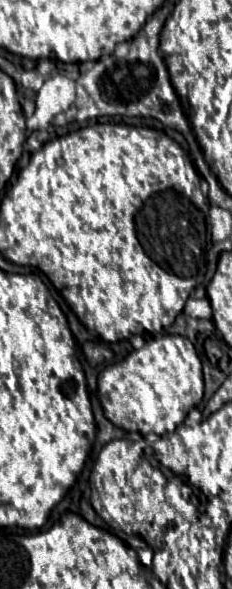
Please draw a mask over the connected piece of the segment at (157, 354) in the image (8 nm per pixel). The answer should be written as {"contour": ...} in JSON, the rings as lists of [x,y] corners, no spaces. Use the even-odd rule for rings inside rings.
{"contour":[[[177,334],[149,336],[141,350],[119,364],[107,366],[98,377],[98,396],[105,416],[127,432],[171,434],[203,398],[201,360],[189,338]]]}

